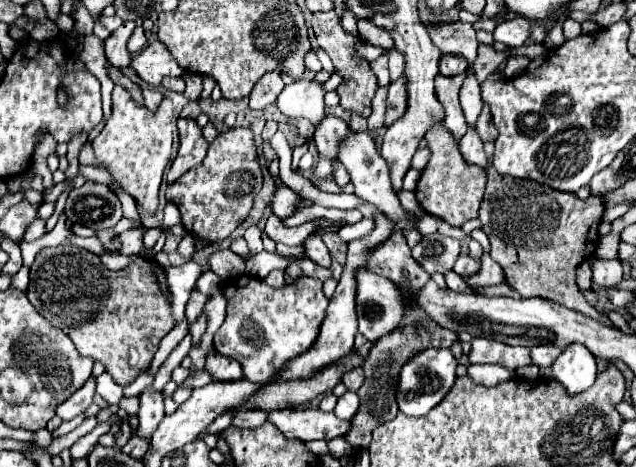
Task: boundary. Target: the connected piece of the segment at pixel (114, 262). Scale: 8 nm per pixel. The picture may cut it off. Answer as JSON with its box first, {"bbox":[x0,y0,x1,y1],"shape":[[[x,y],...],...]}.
{"bbox":[97,253,153,269],"shape":[[[137,253],[137,255],[117,255],[117,257],[113,257],[113,255],[97,255],[97,257],[99,257],[99,261],[105,263],[105,267],[109,267],[109,269],[127,267],[127,265],[131,263],[131,259],[153,259],[153,257],[141,255],[141,253]]]}

